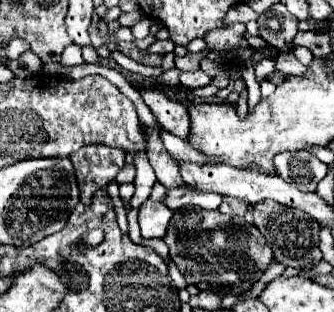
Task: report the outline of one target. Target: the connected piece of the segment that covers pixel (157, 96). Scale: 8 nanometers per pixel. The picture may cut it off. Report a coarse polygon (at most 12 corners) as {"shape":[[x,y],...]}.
{"shape":[[137,86],[163,130],[187,140],[187,108],[157,88]]}

